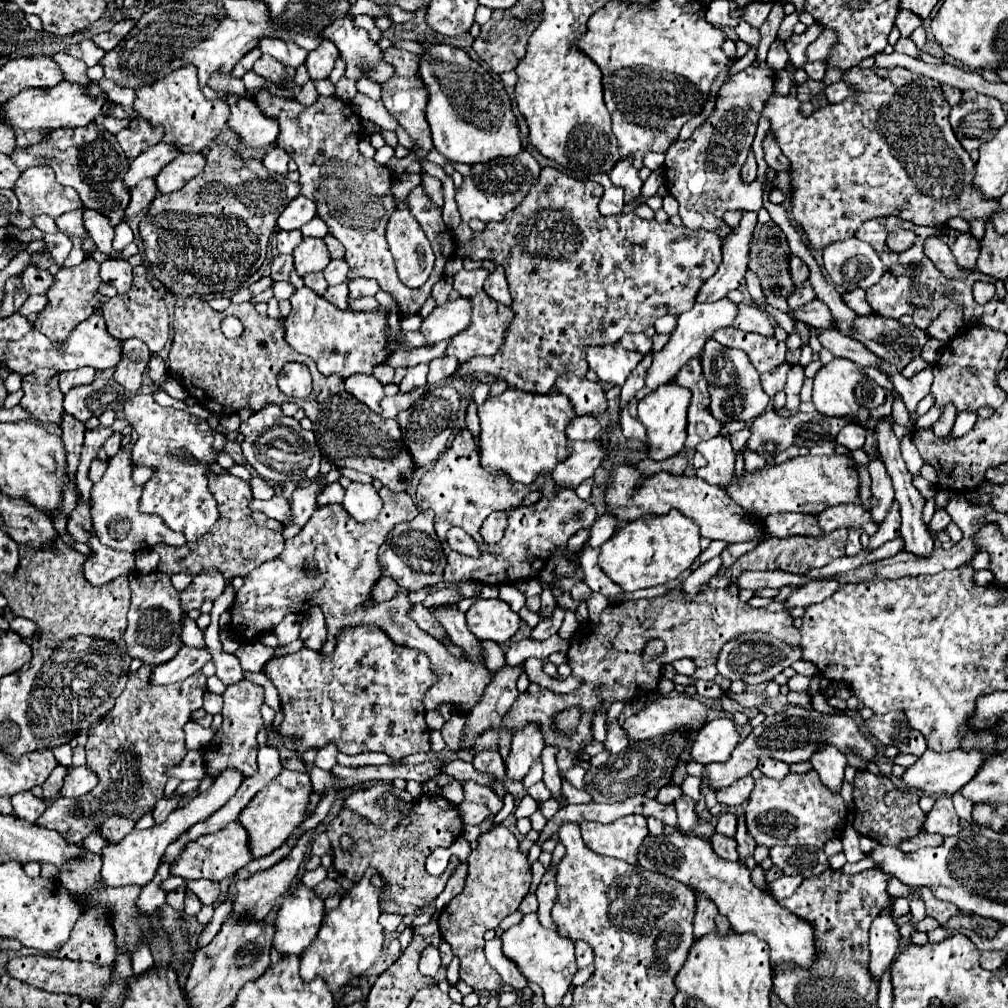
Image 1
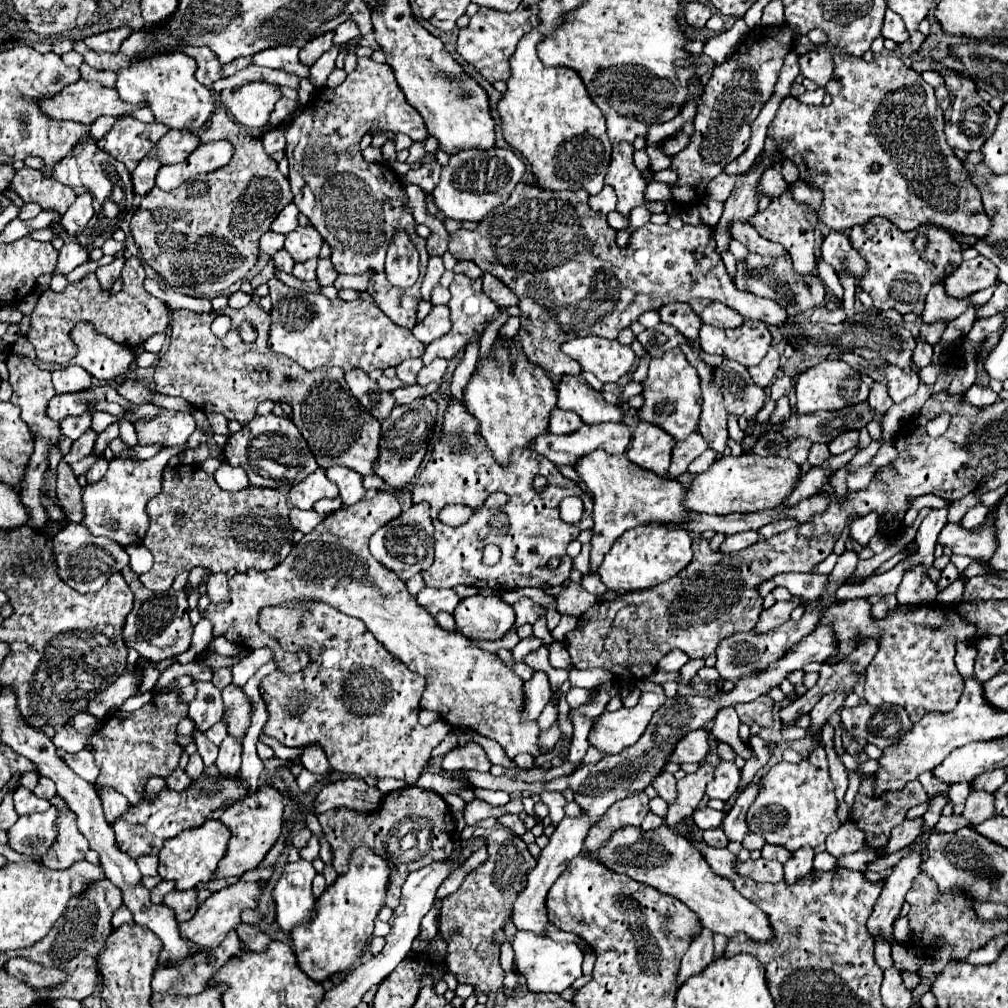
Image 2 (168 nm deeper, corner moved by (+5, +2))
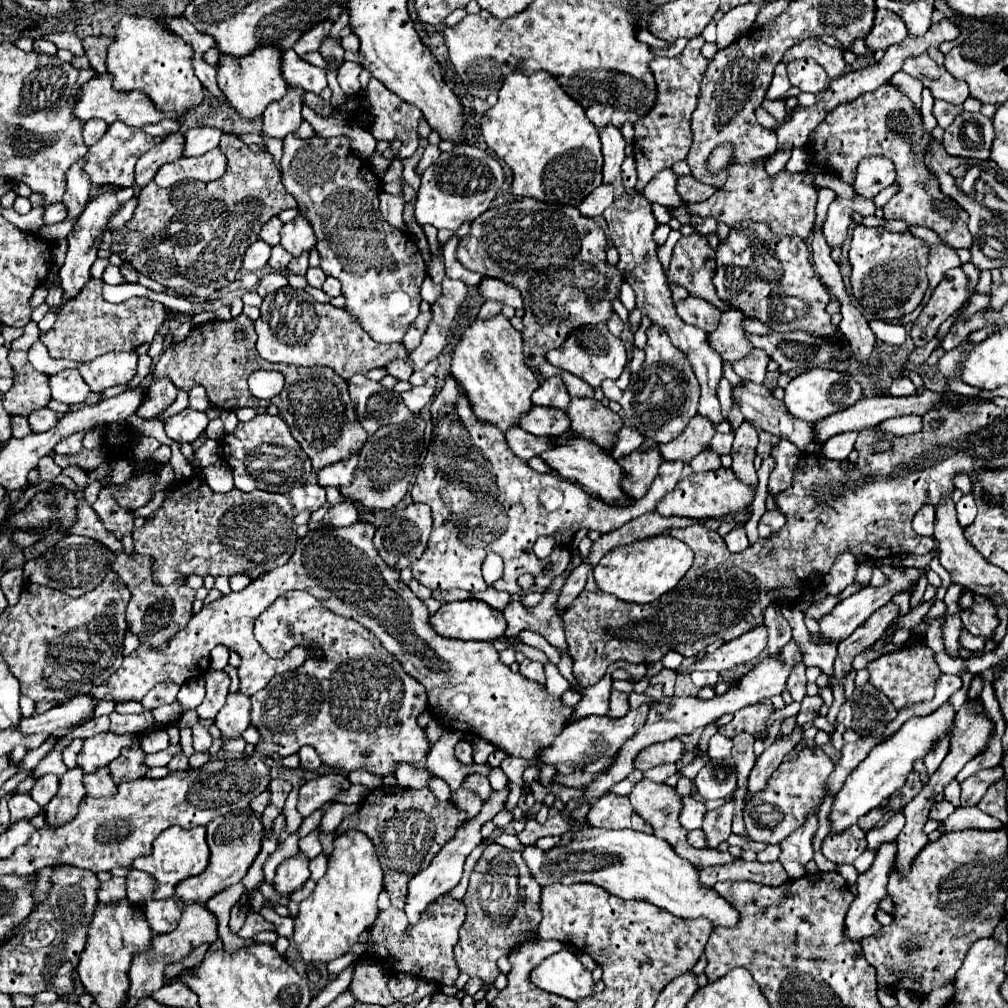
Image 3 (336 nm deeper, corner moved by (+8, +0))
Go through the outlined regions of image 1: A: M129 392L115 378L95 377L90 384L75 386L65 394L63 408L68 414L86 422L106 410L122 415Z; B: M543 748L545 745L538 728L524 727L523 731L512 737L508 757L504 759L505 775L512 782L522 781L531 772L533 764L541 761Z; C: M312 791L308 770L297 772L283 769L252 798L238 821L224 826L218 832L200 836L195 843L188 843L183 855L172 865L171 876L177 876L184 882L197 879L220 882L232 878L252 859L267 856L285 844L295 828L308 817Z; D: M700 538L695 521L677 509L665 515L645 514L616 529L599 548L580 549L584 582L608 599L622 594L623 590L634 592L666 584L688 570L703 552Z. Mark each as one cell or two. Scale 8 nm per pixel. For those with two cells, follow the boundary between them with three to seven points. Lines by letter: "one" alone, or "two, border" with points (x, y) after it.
A: one
B: one
C: two, border (236, 821), (247, 832), (253, 858)
D: two, border (599, 548), (596, 558), (597, 564), (622, 590)

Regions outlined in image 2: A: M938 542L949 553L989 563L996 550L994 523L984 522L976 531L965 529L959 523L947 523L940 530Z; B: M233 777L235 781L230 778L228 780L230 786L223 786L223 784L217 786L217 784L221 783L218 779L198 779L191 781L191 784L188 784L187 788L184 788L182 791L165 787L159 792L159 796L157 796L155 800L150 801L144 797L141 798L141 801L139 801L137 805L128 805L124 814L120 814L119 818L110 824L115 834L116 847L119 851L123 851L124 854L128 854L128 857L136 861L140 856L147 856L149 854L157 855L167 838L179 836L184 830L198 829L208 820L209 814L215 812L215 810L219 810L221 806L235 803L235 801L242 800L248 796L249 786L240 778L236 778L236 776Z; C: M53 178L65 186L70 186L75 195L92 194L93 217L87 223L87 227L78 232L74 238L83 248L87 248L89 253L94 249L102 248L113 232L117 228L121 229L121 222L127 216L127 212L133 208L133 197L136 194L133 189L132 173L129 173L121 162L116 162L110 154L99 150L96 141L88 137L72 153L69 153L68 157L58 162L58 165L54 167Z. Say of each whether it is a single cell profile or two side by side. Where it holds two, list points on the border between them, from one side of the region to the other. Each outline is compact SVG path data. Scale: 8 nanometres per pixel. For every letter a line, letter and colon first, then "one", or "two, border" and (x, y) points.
A: one
B: one
C: one

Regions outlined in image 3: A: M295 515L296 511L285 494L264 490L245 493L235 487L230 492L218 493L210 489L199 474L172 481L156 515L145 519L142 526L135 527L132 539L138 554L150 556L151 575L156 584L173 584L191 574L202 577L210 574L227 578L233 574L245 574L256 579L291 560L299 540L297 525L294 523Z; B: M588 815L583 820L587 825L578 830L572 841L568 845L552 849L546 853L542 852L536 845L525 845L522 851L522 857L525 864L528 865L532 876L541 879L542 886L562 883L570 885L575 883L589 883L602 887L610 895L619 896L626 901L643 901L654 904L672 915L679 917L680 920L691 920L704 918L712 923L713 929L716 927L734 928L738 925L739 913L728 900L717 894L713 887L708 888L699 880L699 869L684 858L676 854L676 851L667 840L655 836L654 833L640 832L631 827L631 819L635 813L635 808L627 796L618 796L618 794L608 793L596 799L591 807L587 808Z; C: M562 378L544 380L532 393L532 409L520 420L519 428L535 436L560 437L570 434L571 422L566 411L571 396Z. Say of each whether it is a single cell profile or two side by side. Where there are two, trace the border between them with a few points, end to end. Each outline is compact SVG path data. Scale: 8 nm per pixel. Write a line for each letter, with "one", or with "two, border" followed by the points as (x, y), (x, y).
A: one
B: two, border (587, 825), (608, 828), (631, 827)
C: two, border (533, 405), (556, 407), (559, 410), (565, 411)

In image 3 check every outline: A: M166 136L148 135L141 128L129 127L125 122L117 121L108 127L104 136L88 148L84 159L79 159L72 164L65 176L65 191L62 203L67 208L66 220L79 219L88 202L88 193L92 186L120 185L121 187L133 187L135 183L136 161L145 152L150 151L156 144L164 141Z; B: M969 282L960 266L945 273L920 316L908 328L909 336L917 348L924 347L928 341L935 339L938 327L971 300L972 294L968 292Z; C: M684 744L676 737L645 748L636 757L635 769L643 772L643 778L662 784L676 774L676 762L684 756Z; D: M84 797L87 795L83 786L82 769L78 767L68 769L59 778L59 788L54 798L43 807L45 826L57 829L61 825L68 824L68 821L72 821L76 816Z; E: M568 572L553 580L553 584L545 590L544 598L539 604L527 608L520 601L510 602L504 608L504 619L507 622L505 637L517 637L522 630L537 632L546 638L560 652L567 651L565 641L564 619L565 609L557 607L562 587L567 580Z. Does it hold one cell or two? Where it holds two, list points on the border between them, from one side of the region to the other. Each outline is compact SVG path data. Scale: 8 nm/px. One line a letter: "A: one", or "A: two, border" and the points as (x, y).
A: two, border (84, 159), (83, 170), (93, 185)
B: one
C: two, border (674, 764), (663, 763), (643, 772)
D: one
E: one

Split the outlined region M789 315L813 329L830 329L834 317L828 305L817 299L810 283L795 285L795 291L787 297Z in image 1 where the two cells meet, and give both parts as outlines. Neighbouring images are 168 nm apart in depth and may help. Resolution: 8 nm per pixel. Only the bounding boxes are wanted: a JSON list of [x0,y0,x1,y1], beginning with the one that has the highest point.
[[787,283,817,312],[789,299,834,329]]

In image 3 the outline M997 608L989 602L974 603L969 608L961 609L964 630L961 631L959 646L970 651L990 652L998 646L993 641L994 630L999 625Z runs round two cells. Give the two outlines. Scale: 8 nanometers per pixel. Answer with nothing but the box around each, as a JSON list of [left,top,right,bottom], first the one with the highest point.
[[959,602,999,639],[958,629,998,652]]

